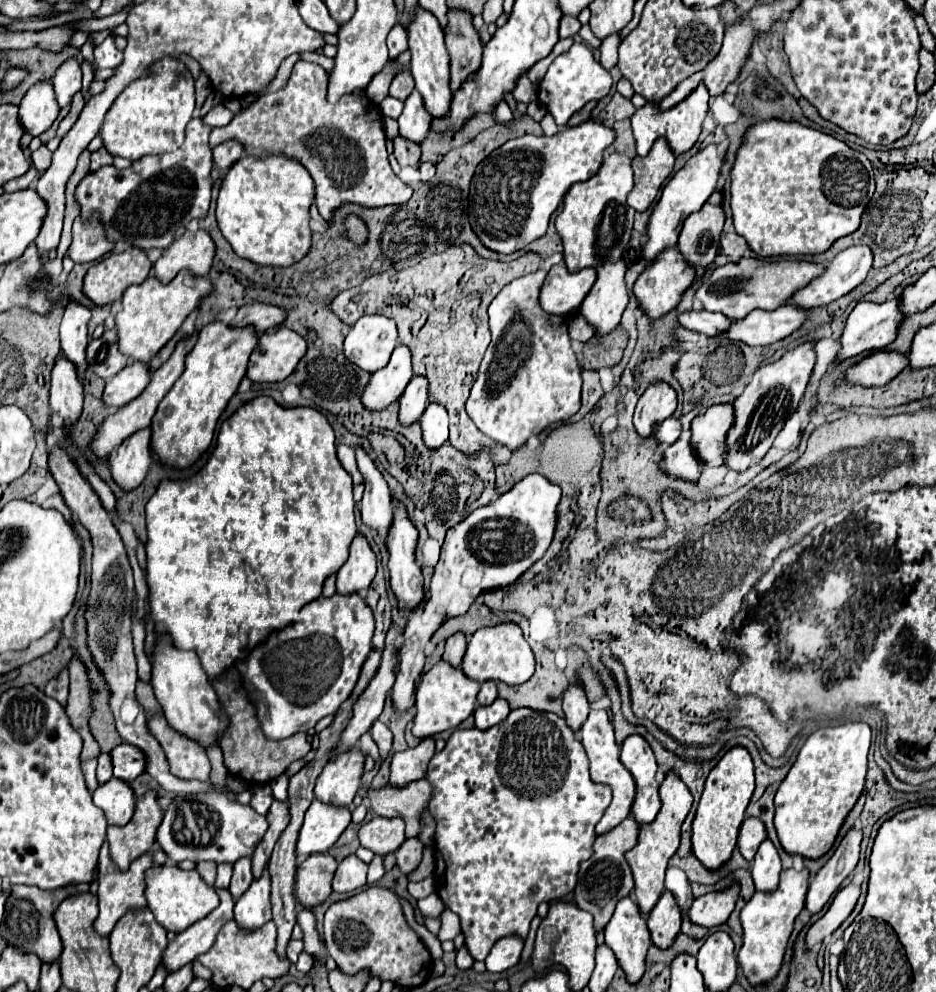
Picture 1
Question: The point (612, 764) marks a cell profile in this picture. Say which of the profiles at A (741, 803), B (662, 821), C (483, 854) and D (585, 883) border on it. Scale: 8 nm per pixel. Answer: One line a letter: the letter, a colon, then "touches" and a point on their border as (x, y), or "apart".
A: apart
B: apart
C: touches (595, 782)
D: touches (614, 827)

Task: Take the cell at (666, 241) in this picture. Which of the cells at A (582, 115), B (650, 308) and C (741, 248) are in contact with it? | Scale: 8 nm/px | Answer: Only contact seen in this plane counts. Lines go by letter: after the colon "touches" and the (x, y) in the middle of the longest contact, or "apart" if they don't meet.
A: apart
B: touches (661, 253)
C: apart

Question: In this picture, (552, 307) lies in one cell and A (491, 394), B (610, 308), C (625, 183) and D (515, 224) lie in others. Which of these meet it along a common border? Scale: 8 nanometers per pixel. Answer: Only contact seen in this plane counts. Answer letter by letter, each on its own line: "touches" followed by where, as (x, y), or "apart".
A: touches (540, 303)
B: touches (589, 290)
C: touches (578, 271)
D: apart

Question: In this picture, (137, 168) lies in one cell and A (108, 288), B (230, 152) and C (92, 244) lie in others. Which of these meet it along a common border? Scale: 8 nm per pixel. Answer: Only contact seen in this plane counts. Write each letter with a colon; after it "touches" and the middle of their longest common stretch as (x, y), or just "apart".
A: touches (140, 248)
B: touches (212, 156)
C: touches (100, 224)

